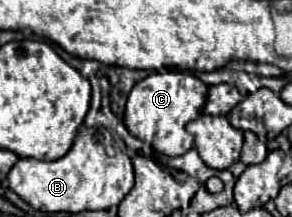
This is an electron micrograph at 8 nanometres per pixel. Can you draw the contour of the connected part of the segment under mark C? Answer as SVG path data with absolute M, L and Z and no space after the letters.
M181 70L153 72L133 86L127 98L125 126L133 136L137 136L141 142L149 144L157 152L167 156L183 156L187 150L193 148L195 140L187 132L187 124L201 116L205 100L207 84L203 84L197 76Z

